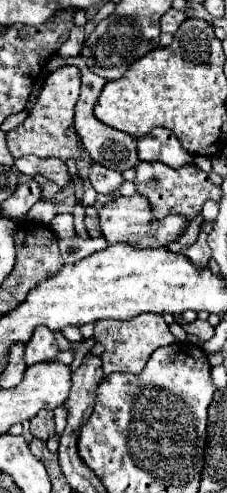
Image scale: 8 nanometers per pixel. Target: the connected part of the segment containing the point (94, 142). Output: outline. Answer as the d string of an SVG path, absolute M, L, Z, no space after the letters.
M56 54L47 62L45 70L47 73L50 73L64 65L75 65L81 70L81 96L79 96L77 106L75 106L75 124L73 126L75 126L75 130L77 130L77 134L79 134L85 150L91 154L93 162L97 162L101 166L107 166L111 170L119 170L119 172L137 166L139 158L137 158L135 138L131 138L125 132L109 128L107 124L99 122L95 118L95 114L93 114L93 106L95 106L95 102L97 102L97 98L99 98L99 94L101 94L101 90L103 90L103 86L105 86L107 80L101 78L101 76L97 76L97 74L91 74L91 70L87 70L86 62L81 58L81 55L75 58L63 59Z

